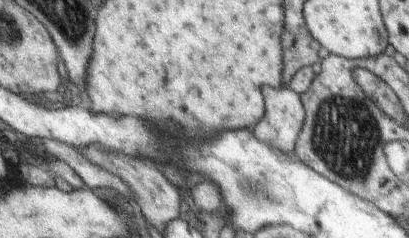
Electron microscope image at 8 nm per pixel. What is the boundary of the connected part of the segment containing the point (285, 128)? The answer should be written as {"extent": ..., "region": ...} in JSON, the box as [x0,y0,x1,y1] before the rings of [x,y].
{"extent":[252,87,305,154],"region":[[[270,87],[270,91],[266,91],[264,95],[265,115],[262,123],[256,123],[252,131],[268,147],[274,147],[276,151],[284,151],[286,154],[288,151],[292,153],[305,118],[299,95],[288,87]]]}

